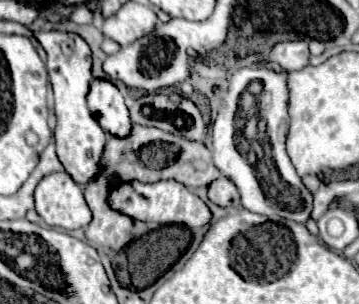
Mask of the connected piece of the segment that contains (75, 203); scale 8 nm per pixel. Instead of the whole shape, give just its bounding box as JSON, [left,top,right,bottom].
[35,172,91,230]

